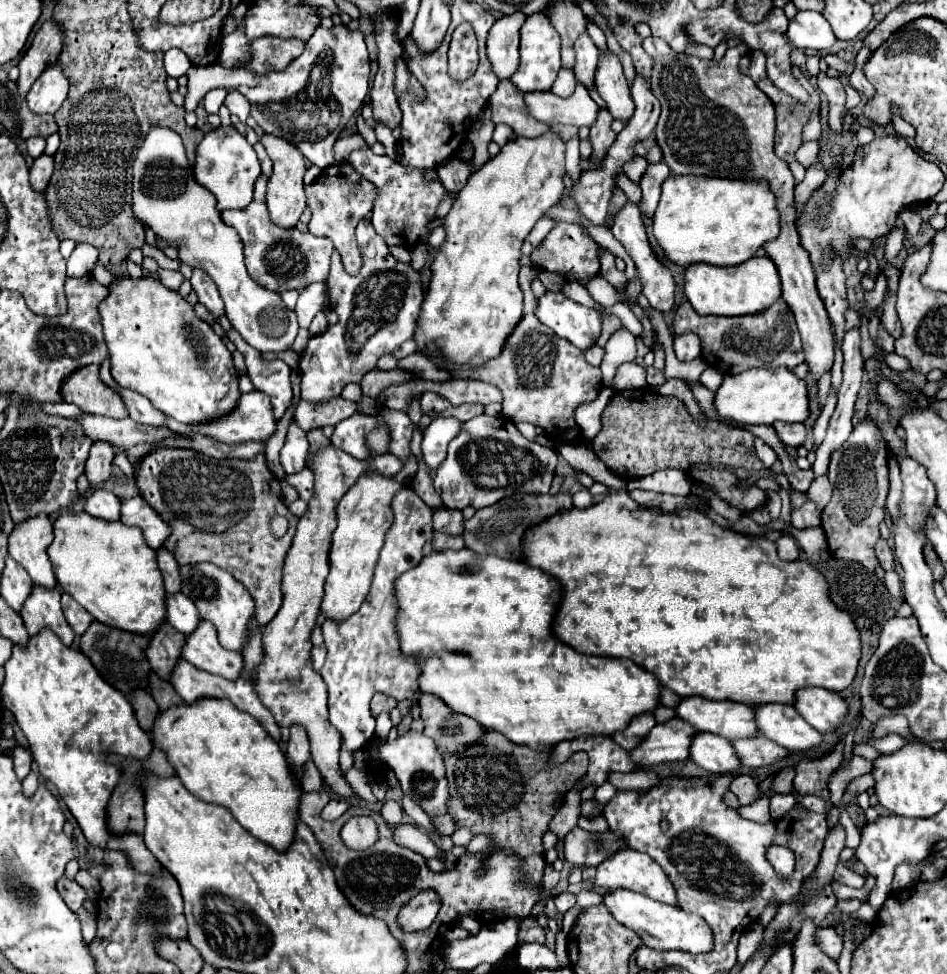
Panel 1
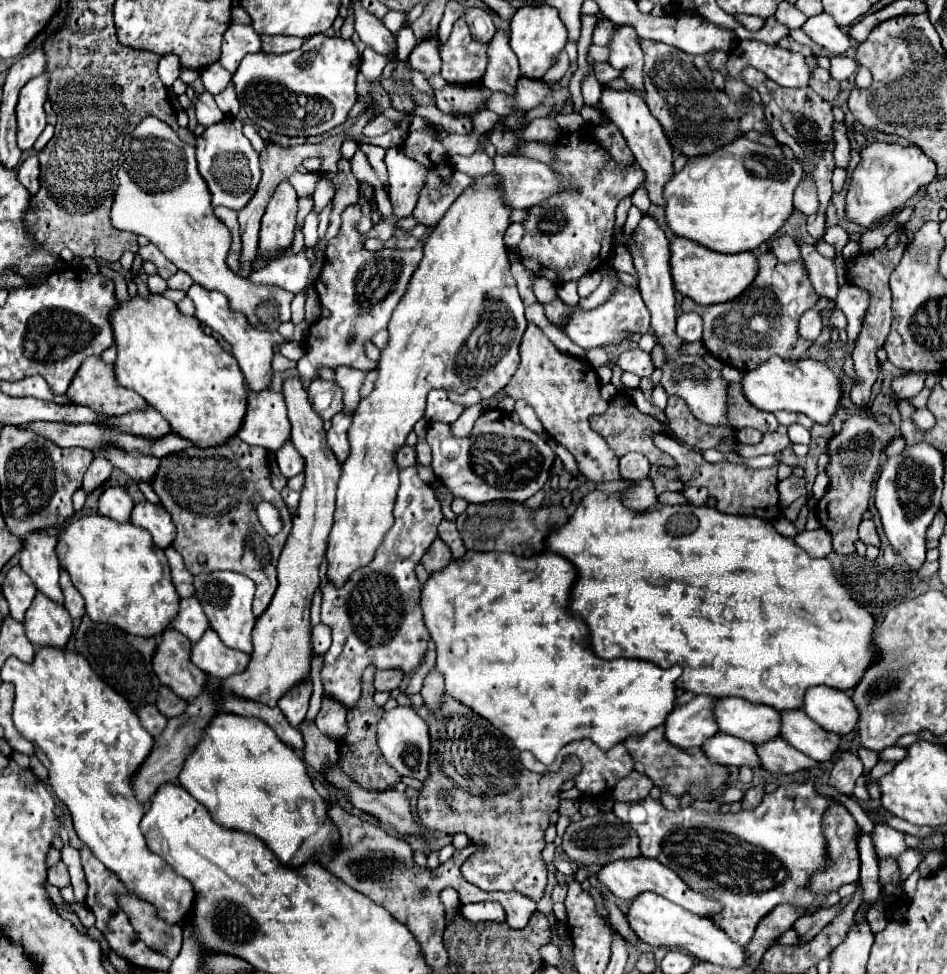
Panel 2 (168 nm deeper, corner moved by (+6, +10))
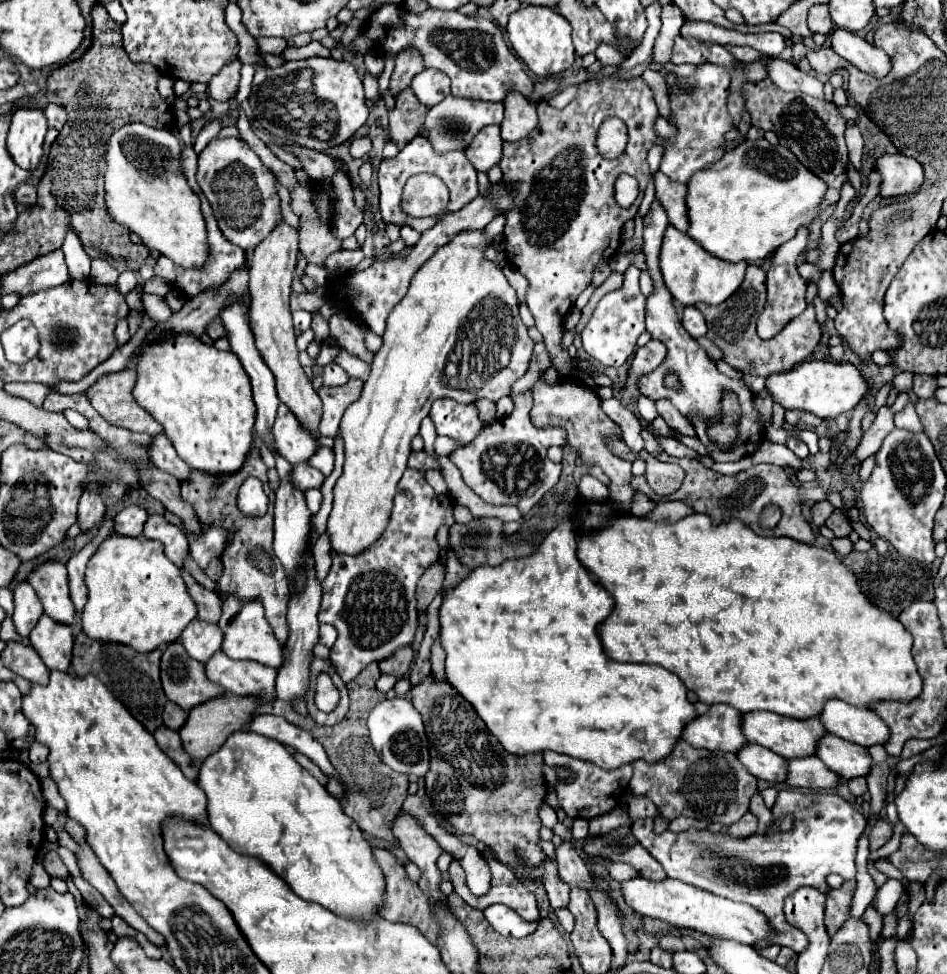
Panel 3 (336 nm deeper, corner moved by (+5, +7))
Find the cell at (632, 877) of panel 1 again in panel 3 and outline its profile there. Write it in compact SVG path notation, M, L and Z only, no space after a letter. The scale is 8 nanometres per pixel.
M634 877L620 883L620 891L626 899L626 903L640 915L654 917L660 921L666 921L672 927L688 927L696 929L706 935L716 935L724 939L734 939L744 945L754 945L760 939L766 939L770 935L770 925L766 917L756 911L754 907L746 903L736 903L730 899L724 899L720 895L714 895L706 889L692 887L680 879L660 879L660 881L648 881L644 877Z

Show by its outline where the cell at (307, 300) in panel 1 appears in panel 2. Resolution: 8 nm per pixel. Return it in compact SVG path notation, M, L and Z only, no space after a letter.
M297 294L293 304L291 304L291 310L293 310L293 324L299 324L305 320L305 294Z

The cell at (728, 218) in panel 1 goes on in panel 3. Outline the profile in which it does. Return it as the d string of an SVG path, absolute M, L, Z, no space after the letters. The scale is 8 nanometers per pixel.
M766 139L744 141L710 167L700 169L686 183L688 235L708 253L730 263L764 259L796 235L800 225L818 217L818 203L826 183L810 173L788 147L770 145Z

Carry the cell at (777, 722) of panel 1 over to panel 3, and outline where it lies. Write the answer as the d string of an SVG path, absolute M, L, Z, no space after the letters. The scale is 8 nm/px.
M826 733L816 745L816 755L844 779L852 779L858 775L868 775L872 767L872 757L866 747L856 743L848 743L836 735Z

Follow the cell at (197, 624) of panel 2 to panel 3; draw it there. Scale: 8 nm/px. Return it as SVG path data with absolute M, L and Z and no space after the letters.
M196 617L188 623L184 633L180 635L180 643L184 645L190 657L204 663L212 657L212 653L216 653L222 647L222 637L224 635L218 625Z

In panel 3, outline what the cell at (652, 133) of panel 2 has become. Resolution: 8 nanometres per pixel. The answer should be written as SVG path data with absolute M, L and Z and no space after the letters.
M656 171L654 187L656 187L656 199L664 205L670 225L676 227L678 231L686 233L686 229L688 229L688 217L686 217L686 205L684 205L686 185L672 181L670 177L664 177L664 173Z

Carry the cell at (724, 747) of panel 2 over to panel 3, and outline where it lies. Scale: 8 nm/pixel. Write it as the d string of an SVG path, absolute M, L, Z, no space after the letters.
M746 743L736 751L736 757L756 779L772 783L786 781L786 759L762 745Z

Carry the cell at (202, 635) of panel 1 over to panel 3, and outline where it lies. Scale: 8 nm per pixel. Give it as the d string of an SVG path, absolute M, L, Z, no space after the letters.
M224 651L214 653L208 663L204 663L208 679L222 685L234 695L258 695L260 703L274 701L274 679L276 669L260 665L254 661L230 659Z

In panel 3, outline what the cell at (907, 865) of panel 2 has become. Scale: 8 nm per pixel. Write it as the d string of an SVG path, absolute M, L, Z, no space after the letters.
M888 879L888 881L878 889L876 909L878 909L880 913L892 913L892 909L894 909L894 905L898 903L902 891L904 891L904 885L902 885L902 883Z

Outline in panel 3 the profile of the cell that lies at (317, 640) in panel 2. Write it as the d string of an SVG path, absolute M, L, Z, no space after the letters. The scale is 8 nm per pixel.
M320 625L320 643L326 645L326 647L332 647L334 641L336 641L338 633L332 625Z

